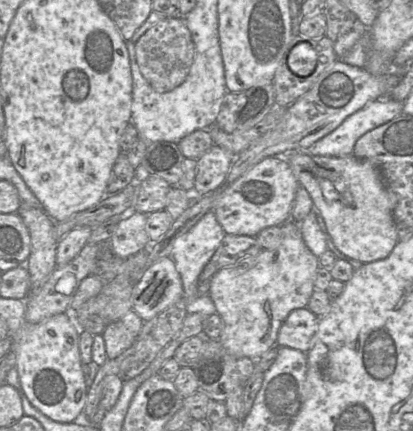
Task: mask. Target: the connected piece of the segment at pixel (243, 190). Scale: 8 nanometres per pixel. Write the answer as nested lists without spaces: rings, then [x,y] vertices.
[[[283,155],[268,157],[254,165],[216,196],[212,211],[226,234],[256,237],[264,228],[292,220],[291,208],[299,186]]]

